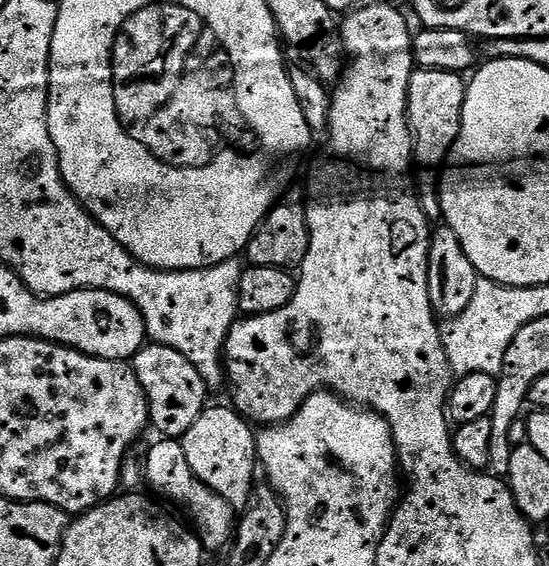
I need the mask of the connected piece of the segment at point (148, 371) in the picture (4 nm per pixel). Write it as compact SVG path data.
M154 342L142 347L133 356L131 366L137 374L137 380L149 406L152 430L157 430L157 435L166 439L180 440L181 436L187 433L187 429L195 425L195 421L207 406L207 388L203 377L199 377L199 369L195 369L195 365L191 365L191 361L183 357L183 353Z

